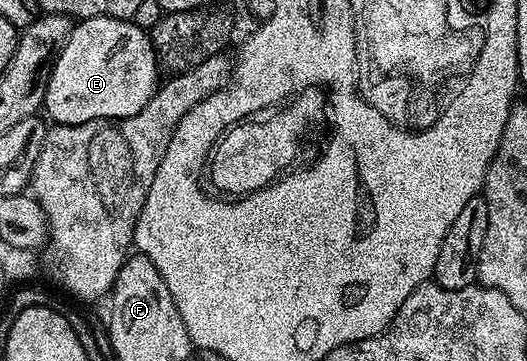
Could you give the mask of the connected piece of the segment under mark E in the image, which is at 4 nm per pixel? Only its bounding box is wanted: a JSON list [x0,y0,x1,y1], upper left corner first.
[43,16,161,124]

